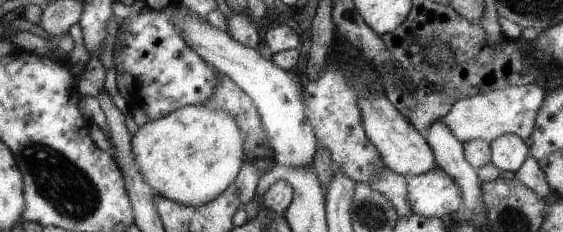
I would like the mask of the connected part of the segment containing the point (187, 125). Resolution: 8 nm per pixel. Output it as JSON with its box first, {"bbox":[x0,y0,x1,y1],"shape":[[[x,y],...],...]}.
{"bbox":[132,104,246,208],"shape":[[[207,104],[187,105],[173,111],[171,114],[164,116],[163,118],[148,121],[142,127],[138,127],[136,133],[132,136],[132,151],[133,158],[135,158],[135,160],[138,162],[146,181],[156,190],[159,195],[166,196],[179,204],[195,208],[214,201],[218,196],[221,196],[223,192],[227,190],[227,188],[235,184],[236,178],[242,171],[246,160],[246,137],[244,136],[242,129],[239,128],[237,118],[235,118],[233,113],[227,112],[223,109],[213,109]]]}

